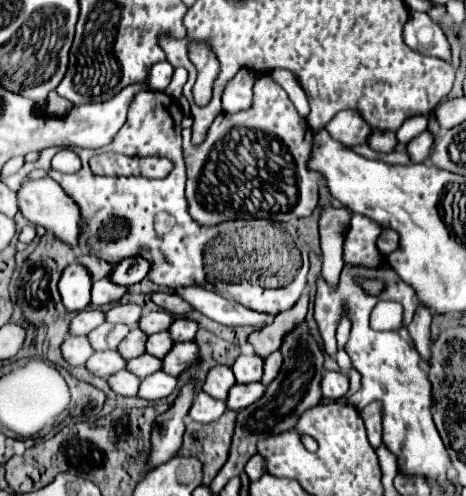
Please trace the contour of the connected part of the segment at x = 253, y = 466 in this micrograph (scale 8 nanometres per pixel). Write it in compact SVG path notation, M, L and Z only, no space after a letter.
M254 454L246 464L246 474L250 480L258 480L264 474L264 458L260 454Z

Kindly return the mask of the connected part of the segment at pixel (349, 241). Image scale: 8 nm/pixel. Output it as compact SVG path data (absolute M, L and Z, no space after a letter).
M354 214L350 220L350 228L344 238L344 264L360 264L360 266L378 266L382 262L382 256L376 248L376 238L382 232L378 224L372 220Z

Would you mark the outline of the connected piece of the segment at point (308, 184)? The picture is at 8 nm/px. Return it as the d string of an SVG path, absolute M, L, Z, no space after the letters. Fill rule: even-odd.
M262 76L256 84L254 84L254 100L252 100L252 108L244 110L244 112L236 112L236 114L220 113L212 125L210 126L206 139L199 146L195 147L192 142L192 128L182 130L182 149L184 160L186 160L186 172L188 172L188 180L186 180L186 202L188 202L188 212L190 216L202 224L202 226L216 226L228 220L254 220L254 218L264 218L264 220L278 220L278 222L290 222L290 220L298 220L298 218L306 218L314 212L314 208L318 206L318 182L322 180L320 172L312 172L308 168L308 160L312 158L312 138L314 132L310 130L310 126L306 124L306 120L296 112L296 108L292 106L288 94L270 78L270 76ZM224 138L224 152L210 152L215 143Z

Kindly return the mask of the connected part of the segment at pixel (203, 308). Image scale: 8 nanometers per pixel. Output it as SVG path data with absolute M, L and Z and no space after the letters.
M188 286L188 288L176 288L176 294L184 298L188 304L192 304L198 312L204 316L226 324L226 326L260 326L266 322L266 316L254 310L248 310L236 302L230 302L216 292L204 290L200 286Z

